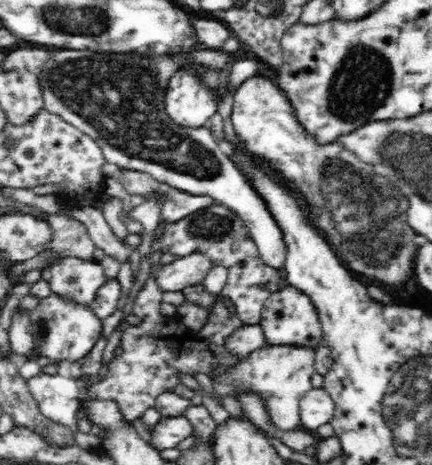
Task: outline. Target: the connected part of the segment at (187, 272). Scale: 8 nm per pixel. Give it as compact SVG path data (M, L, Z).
M198 251L190 252L166 265L160 264L159 259L158 255L152 255L152 271L162 292L180 293L190 285L202 283L213 267L212 260Z

